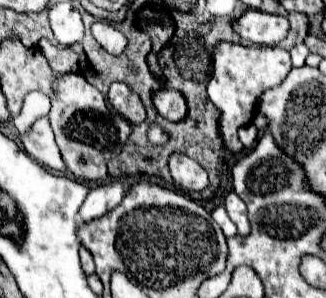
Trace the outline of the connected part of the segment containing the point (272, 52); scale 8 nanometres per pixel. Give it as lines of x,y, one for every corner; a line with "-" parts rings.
218,42
212,50
212,74
208,82
208,98
222,112
220,134
226,150
240,152
244,146
238,140
238,128
250,124
258,108
258,96
278,86
292,70
290,54
278,46
242,46
232,42

